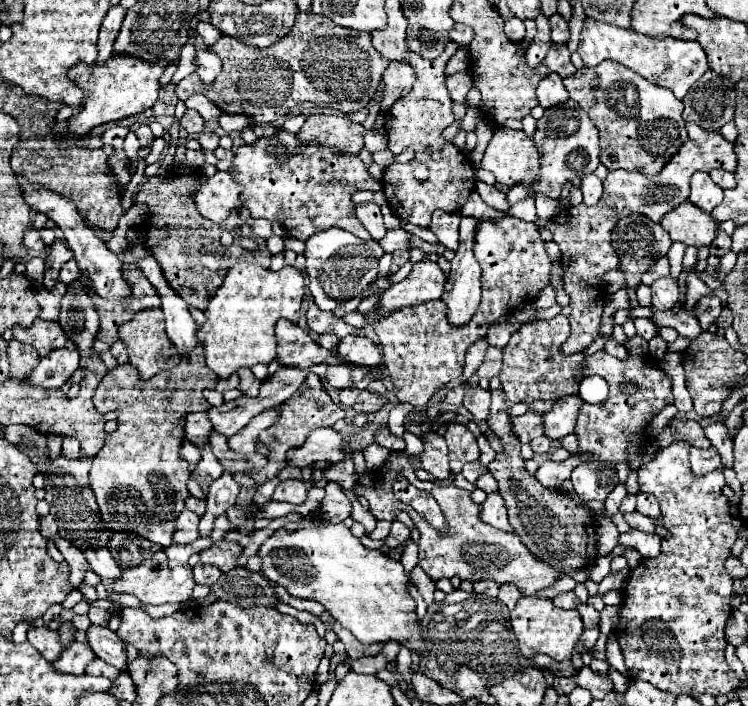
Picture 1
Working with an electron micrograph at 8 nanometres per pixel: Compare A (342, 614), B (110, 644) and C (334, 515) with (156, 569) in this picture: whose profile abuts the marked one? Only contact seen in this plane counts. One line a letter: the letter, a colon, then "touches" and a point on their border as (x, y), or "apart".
A: apart
B: apart
C: apart

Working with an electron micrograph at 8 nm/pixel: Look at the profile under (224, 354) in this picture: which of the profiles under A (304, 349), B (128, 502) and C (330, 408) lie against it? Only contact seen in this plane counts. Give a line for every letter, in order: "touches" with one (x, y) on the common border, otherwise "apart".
A: touches (275, 334)
B: touches (205, 361)
C: apart

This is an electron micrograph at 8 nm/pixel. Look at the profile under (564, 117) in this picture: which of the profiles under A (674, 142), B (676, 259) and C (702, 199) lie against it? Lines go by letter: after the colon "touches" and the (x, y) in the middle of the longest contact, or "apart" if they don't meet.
A: touches (593, 125)
B: apart
C: apart

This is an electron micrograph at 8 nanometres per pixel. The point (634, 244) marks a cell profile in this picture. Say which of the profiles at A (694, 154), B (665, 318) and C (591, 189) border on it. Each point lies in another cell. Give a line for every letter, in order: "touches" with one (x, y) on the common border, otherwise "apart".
A: touches (616, 225)
B: apart
C: apart

